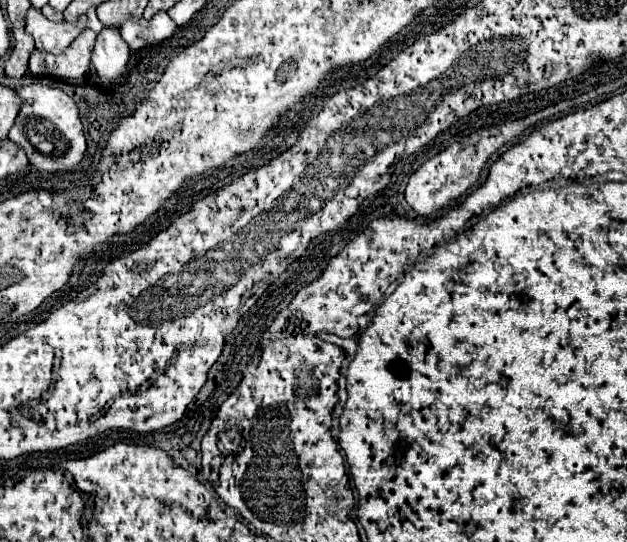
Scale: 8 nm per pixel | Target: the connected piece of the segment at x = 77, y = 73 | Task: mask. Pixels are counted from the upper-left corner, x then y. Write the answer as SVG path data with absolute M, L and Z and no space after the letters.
M84 30L70 48L60 54L44 54L40 50L34 50L30 58L30 74L34 76L50 76L60 80L80 80L90 70L90 50L94 48L96 34L92 30Z

